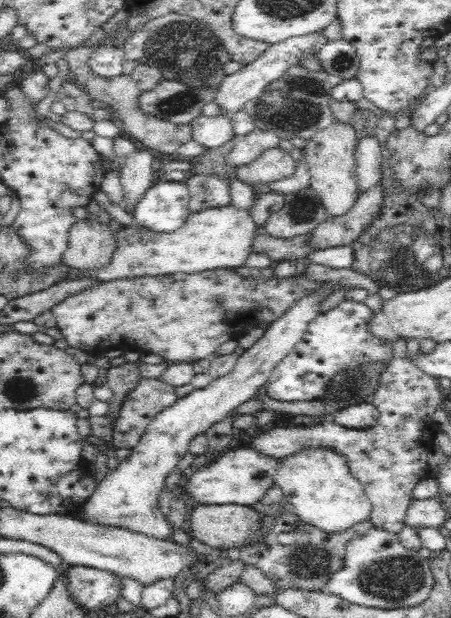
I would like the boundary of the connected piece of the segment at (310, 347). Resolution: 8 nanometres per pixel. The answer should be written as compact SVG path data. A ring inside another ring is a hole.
M346 297L334 308L320 312L309 323L301 342L272 370L264 386L265 396L277 402L313 402L329 394L337 374L358 372L365 364L389 366L395 356L394 344L371 333L367 325L371 318L373 311L364 301Z

